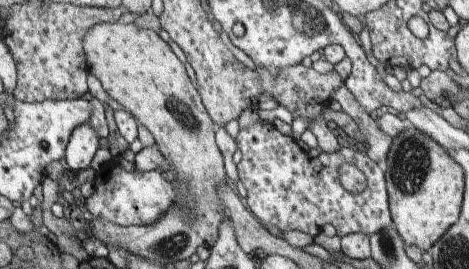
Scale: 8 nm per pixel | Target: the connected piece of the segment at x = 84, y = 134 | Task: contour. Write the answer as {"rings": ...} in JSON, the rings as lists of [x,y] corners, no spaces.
{"rings":[[[90,123],[82,124],[75,129],[64,156],[73,173],[89,168],[95,152],[99,150],[99,135]]]}

